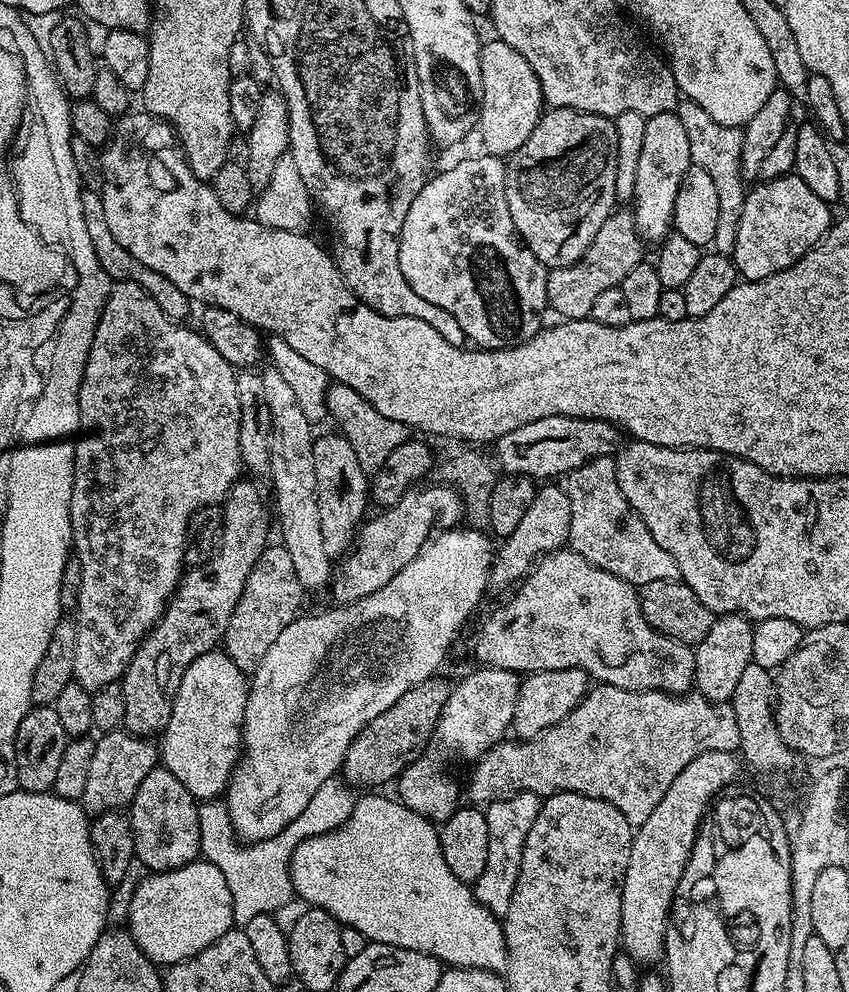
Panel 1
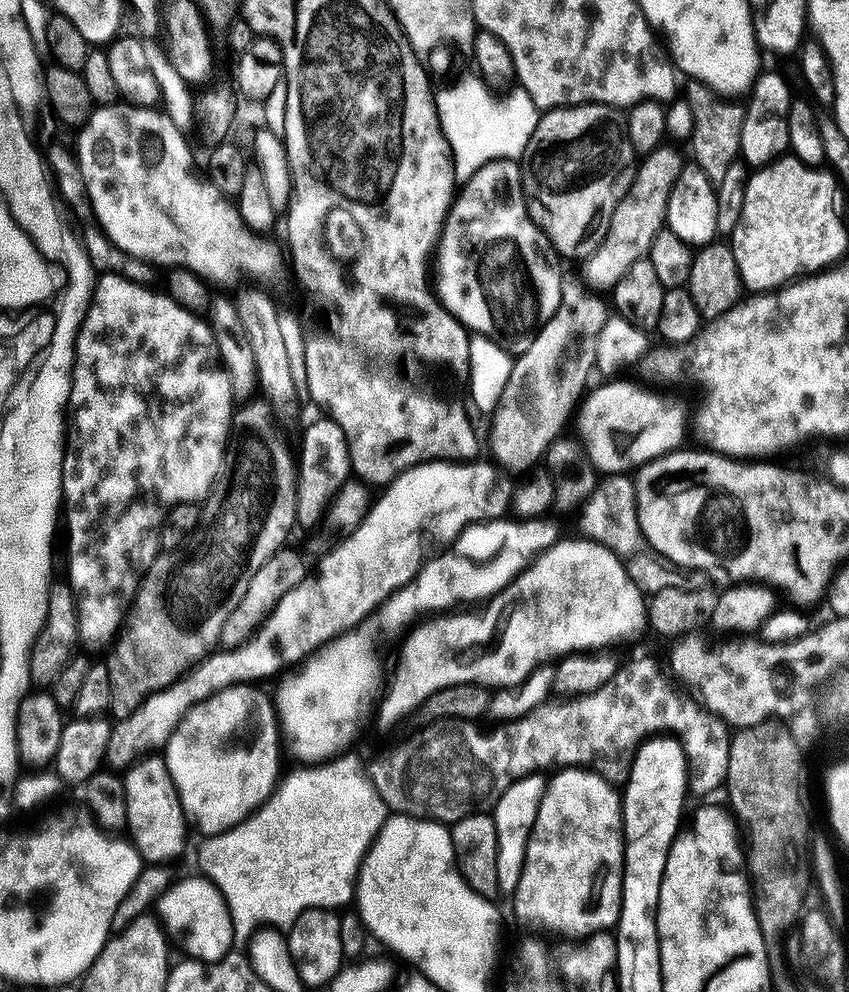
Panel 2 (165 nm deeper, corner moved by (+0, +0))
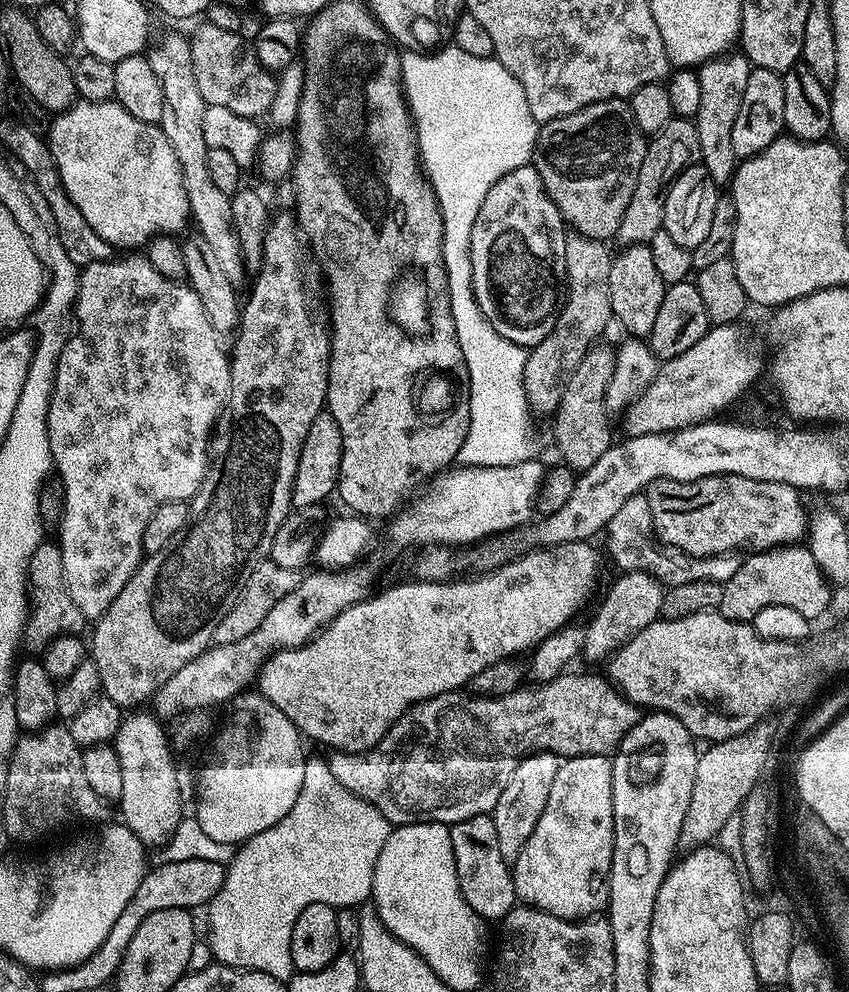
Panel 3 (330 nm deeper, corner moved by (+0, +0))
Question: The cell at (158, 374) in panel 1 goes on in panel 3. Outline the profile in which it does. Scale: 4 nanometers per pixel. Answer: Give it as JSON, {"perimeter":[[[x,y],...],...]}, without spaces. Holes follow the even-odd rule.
{"perimeter":[[[128,254],[125,260],[116,260],[117,258],[109,258],[99,260],[93,264],[83,265],[80,272],[80,285],[76,291],[76,303],[74,305],[74,316],[76,312],[76,329],[72,332],[72,337],[64,340],[64,348],[60,352],[59,358],[56,359],[56,373],[54,374],[54,382],[52,383],[52,397],[48,403],[48,417],[46,418],[46,426],[48,427],[48,437],[50,438],[50,454],[52,455],[52,463],[55,471],[58,473],[58,479],[64,485],[65,492],[65,508],[64,516],[61,518],[58,527],[58,543],[60,553],[62,554],[62,570],[64,571],[64,581],[66,582],[66,590],[70,590],[70,599],[74,601],[74,606],[78,606],[78,610],[82,610],[85,621],[94,622],[106,609],[110,606],[110,602],[114,602],[114,598],[118,598],[118,594],[122,594],[122,586],[126,586],[126,582],[130,582],[130,578],[136,573],[142,557],[145,555],[142,546],[142,530],[146,530],[146,522],[150,522],[150,514],[154,514],[154,510],[158,506],[162,506],[166,502],[174,502],[175,500],[191,501],[191,496],[200,488],[200,483],[204,480],[204,471],[208,468],[208,435],[212,432],[212,427],[216,424],[216,419],[220,416],[220,411],[225,411],[228,404],[228,391],[230,386],[230,356],[220,345],[222,340],[221,333],[216,331],[214,326],[210,326],[210,318],[206,318],[206,310],[202,310],[202,302],[198,302],[198,294],[194,294],[194,290],[186,282],[179,280],[171,280],[162,274],[158,274],[158,270],[154,270],[154,266],[150,266],[150,262],[143,255]]]}

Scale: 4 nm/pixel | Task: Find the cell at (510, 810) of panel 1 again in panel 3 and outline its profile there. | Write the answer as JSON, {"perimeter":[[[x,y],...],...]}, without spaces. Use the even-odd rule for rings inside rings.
{"perimeter":[[[533,752],[511,769],[506,790],[502,790],[502,798],[498,798],[496,808],[490,814],[498,829],[498,850],[502,850],[505,860],[514,862],[522,846],[526,846],[526,838],[534,834],[542,810],[546,810],[546,798],[550,798],[550,785],[554,782],[554,774],[558,774],[560,762],[561,757],[555,752]]]}

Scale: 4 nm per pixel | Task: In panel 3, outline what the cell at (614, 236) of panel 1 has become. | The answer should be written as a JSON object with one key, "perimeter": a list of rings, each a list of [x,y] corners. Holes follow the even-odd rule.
{"perimeter":[[[688,118],[672,119],[662,131],[648,140],[648,149],[642,158],[642,170],[638,170],[638,186],[634,186],[634,194],[630,194],[630,206],[626,206],[626,214],[622,214],[618,236],[624,239],[625,245],[647,244],[654,234],[663,229],[668,188],[699,151],[698,130]]]}

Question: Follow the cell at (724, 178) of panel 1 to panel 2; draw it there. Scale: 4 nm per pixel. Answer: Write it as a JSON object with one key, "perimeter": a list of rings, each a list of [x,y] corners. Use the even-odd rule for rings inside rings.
{"perimeter":[[[688,80],[682,88],[682,99],[690,106],[690,114],[694,114],[694,126],[690,137],[692,144],[692,156],[695,167],[710,178],[714,186],[719,186],[722,178],[726,178],[726,170],[730,162],[734,162],[740,156],[740,135],[742,134],[742,122],[744,121],[745,105],[740,102],[729,102],[727,99],[718,98],[702,82]]]}

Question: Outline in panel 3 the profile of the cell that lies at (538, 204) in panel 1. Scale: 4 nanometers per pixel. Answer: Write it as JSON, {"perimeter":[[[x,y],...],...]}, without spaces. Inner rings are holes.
{"perimeter":[[[624,98],[603,100],[602,102],[594,102],[574,114],[566,114],[562,118],[552,120],[549,124],[543,125],[543,127],[539,129],[536,138],[534,167],[538,170],[538,174],[546,186],[548,196],[556,203],[560,215],[564,217],[565,221],[567,221],[575,231],[581,232],[584,236],[608,242],[611,241],[611,236],[615,237],[617,233],[619,233],[620,227],[622,226],[622,214],[626,214],[626,206],[630,206],[630,194],[634,194],[634,186],[638,186],[638,170],[642,170],[642,158],[646,154],[647,149],[648,140],[643,130],[638,126],[638,122],[634,122],[631,103]]]}

